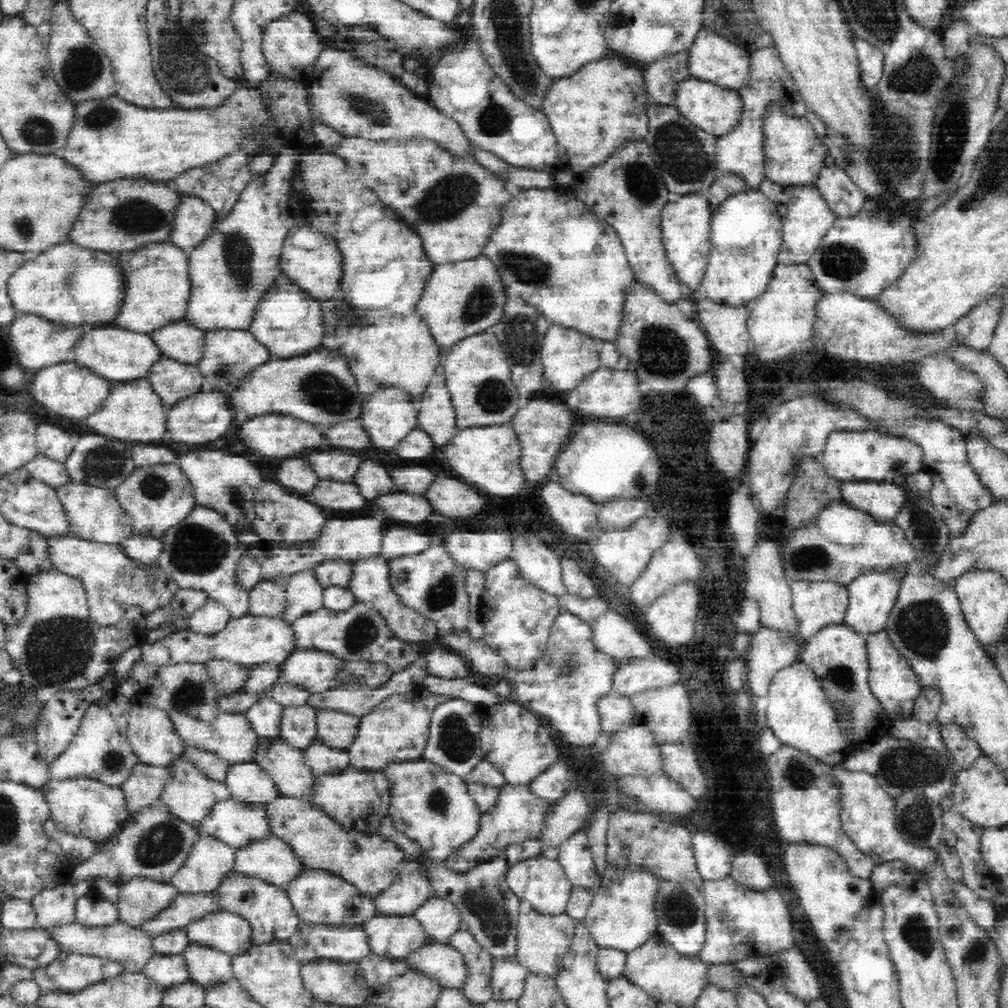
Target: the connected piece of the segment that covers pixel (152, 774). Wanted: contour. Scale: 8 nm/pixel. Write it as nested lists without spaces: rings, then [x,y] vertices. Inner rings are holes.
[[[138,761],[129,768],[126,778],[119,784],[128,818],[138,814],[144,806],[153,804],[166,777],[167,770],[163,766]]]

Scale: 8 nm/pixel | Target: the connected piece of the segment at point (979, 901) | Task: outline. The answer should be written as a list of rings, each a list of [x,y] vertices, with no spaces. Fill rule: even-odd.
[[[955,882],[954,891],[958,893],[958,897],[974,922],[985,929],[990,937],[993,937],[996,934],[995,926],[998,919],[992,900],[980,898],[970,887],[960,882]]]

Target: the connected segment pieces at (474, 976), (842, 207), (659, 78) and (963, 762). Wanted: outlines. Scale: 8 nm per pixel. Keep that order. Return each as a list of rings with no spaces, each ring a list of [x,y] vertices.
[[[456,929],[446,944],[461,954],[465,968],[460,994],[470,1004],[481,1005],[492,999],[491,970],[493,957],[484,952],[470,932]]]
[[[824,165],[818,169],[815,185],[826,197],[836,216],[854,214],[867,198],[857,184],[840,167]]]
[[[687,52],[672,54],[641,68],[643,91],[654,103],[671,104],[677,82],[691,78],[686,70]]]
[[[941,725],[939,731],[946,748],[953,754],[954,761],[963,769],[972,766],[983,755],[982,747],[961,726]]]

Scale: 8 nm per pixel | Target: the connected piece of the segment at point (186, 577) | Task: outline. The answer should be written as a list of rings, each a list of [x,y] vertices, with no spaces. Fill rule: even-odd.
[[[196,505],[186,518],[176,525],[169,526],[159,538],[161,542],[160,552],[154,562],[167,574],[167,577],[178,589],[194,589],[202,591],[207,598],[216,599],[226,603],[232,617],[238,618],[245,615],[249,609],[248,591],[244,585],[238,585],[237,562],[245,549],[245,544],[238,541],[237,529],[226,522],[219,513],[213,509]]]

